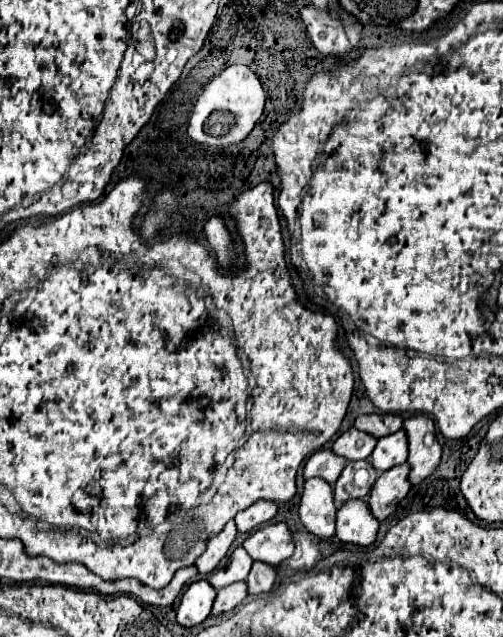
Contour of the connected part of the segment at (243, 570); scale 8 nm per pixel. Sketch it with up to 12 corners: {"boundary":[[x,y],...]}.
{"boundary":[[243,547],[229,557],[229,565],[211,573],[207,581],[219,591],[245,581],[253,561]]}

